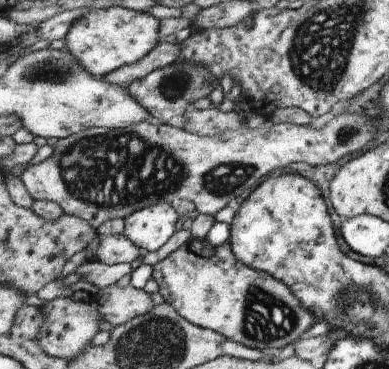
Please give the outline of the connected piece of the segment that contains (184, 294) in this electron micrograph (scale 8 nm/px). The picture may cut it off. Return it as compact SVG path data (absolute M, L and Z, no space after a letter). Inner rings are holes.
M195 237L187 245L180 247L179 251L158 263L154 267L153 278L161 285L160 293L151 295L155 299L155 305L163 305L167 301L188 321L215 331L229 340L245 344L249 348L257 350L285 348L297 342L303 333L317 322L316 316L303 307L285 283L244 264L234 254L229 242L213 247L207 243L206 238Z

